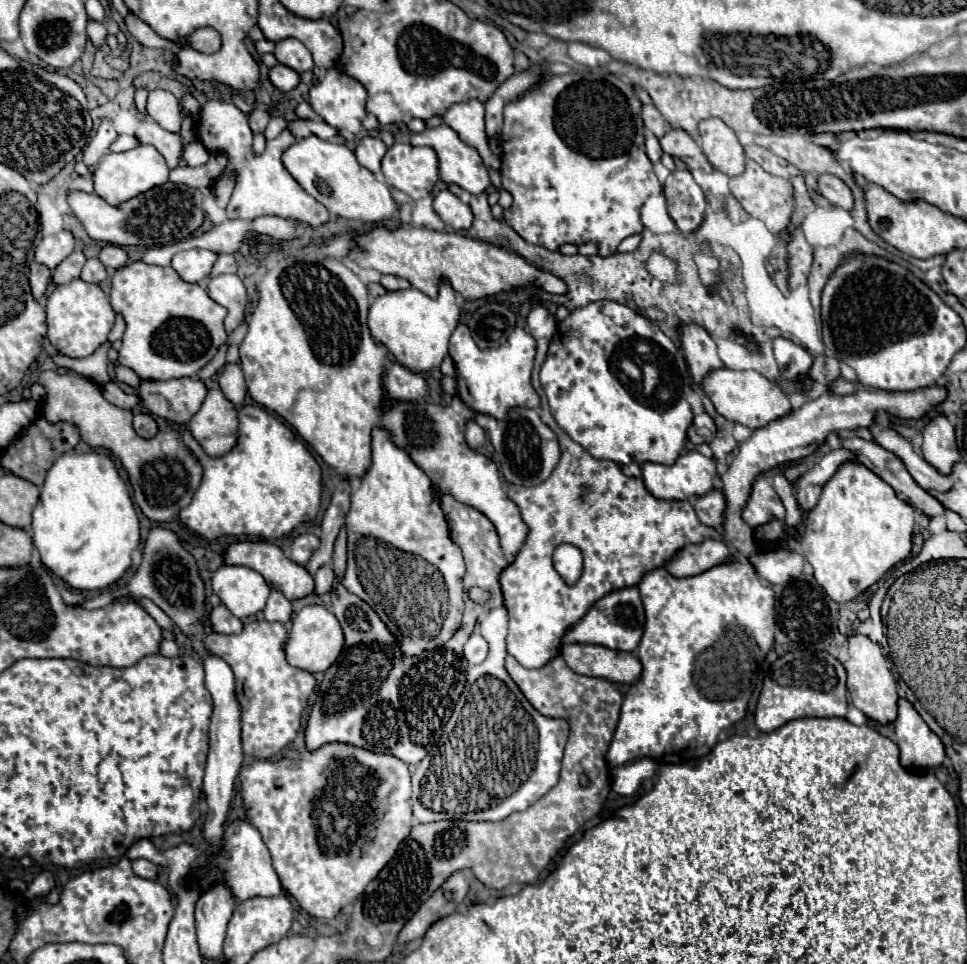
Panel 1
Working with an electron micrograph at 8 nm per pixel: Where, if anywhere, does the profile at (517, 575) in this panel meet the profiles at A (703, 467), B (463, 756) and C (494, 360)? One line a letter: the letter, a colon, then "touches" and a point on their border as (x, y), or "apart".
A: touches (661, 498)
B: touches (507, 629)
C: touches (533, 365)

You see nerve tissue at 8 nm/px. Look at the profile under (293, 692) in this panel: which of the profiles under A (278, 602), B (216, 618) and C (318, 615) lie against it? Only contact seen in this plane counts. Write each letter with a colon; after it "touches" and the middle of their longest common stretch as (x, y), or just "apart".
A: touches (274, 621)
B: touches (230, 633)
C: touches (287, 659)

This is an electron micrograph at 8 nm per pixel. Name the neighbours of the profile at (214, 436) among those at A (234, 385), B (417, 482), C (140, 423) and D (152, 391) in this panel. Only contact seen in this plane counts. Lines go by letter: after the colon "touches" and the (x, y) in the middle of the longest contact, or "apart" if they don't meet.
A: touches (229, 399)
B: apart
C: apart
D: touches (199, 408)

